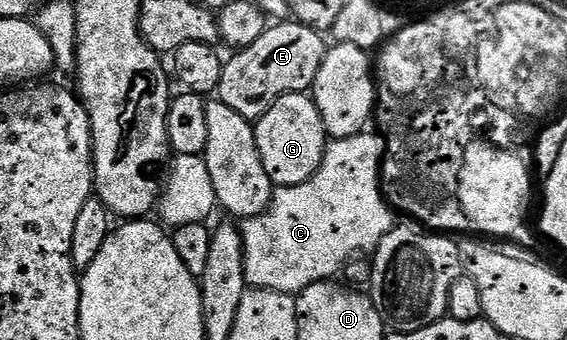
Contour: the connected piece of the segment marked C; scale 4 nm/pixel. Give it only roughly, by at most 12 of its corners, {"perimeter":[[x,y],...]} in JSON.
{"perimeter":[[332,140],[243,221],[251,287],[299,294],[392,232],[384,142]]}

